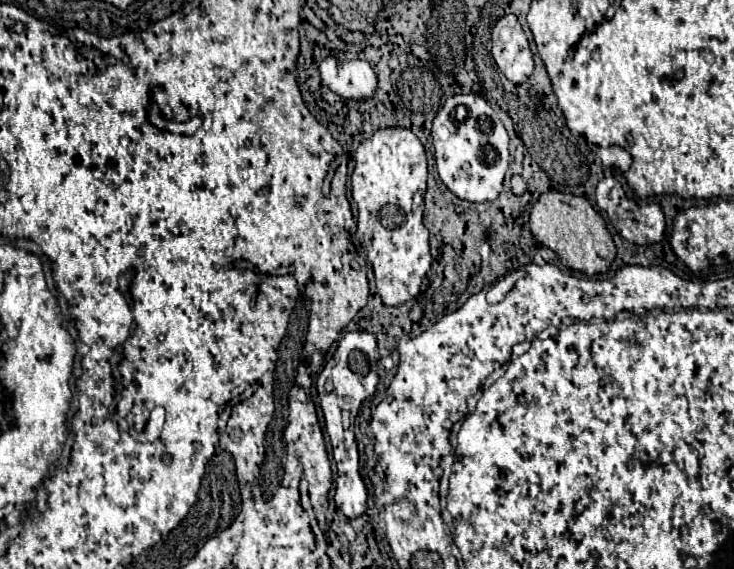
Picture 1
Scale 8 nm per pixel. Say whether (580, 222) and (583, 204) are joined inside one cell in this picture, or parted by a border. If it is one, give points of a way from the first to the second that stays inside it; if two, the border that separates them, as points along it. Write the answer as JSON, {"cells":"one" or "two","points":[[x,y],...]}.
{"cells":"one","points":[[579,213]]}

